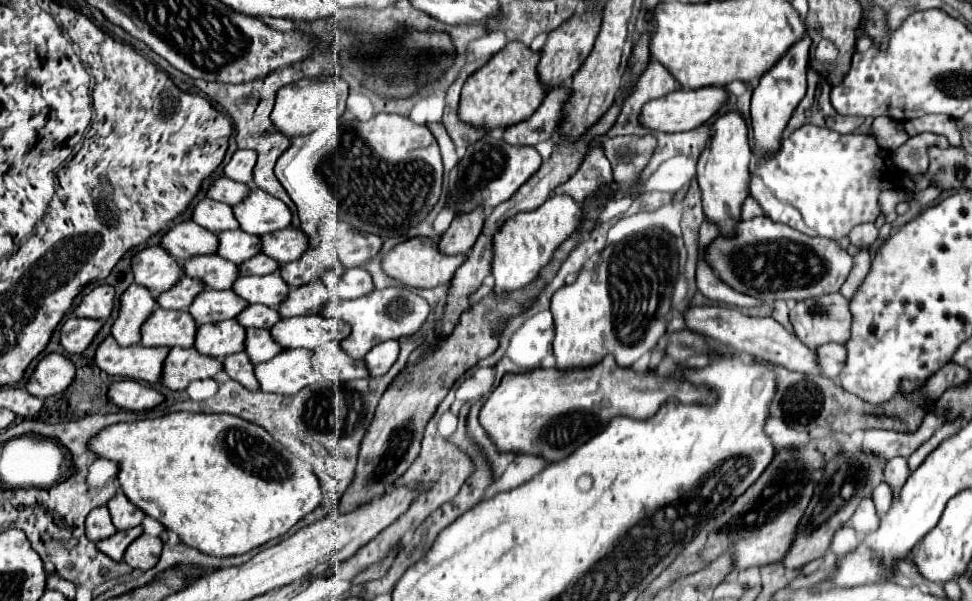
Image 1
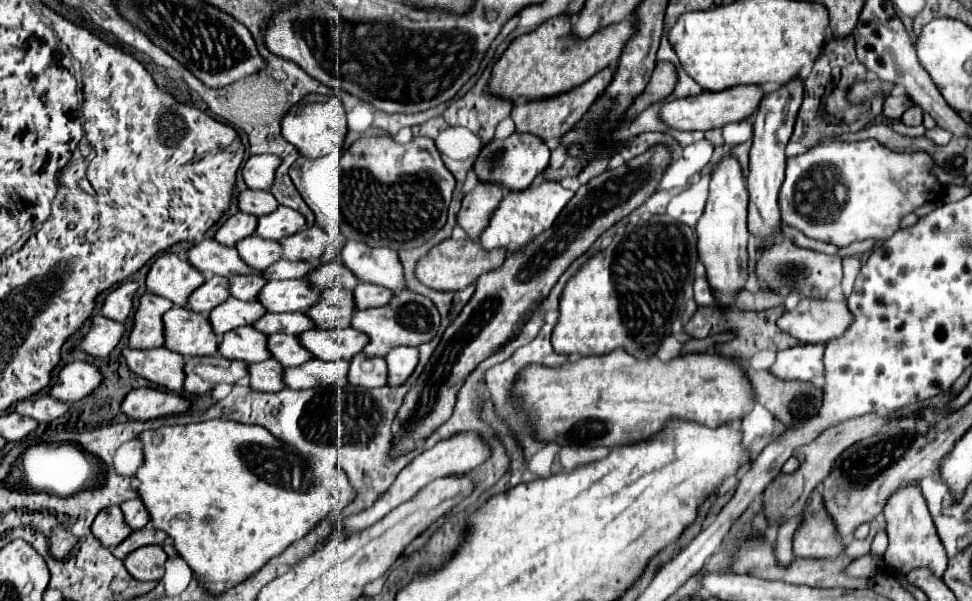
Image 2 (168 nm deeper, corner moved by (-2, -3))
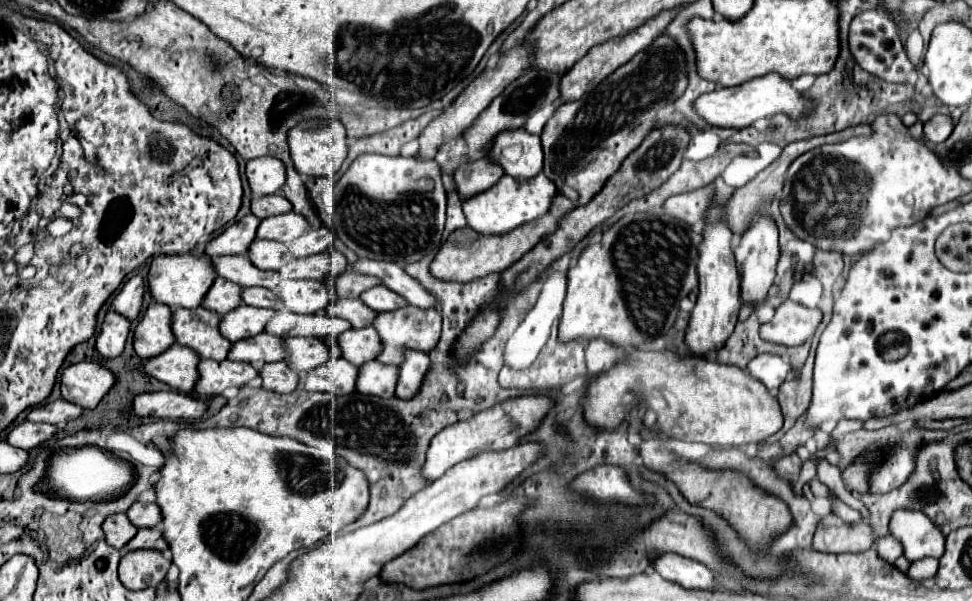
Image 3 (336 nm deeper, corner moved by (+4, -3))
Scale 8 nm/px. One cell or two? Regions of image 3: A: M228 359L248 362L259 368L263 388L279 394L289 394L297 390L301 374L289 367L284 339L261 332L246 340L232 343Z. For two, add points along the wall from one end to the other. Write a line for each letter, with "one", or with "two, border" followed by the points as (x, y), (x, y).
A: two, border (285, 360), (271, 361), (258, 367)

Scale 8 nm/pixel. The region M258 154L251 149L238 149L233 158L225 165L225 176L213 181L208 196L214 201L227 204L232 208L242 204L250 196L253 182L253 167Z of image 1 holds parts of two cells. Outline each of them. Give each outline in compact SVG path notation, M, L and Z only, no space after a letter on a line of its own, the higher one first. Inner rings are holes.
M238 149L233 158L225 165L225 176L237 181L252 185L253 167L255 167L258 154L251 149Z
M219 177L213 181L208 189L208 196L214 201L227 204L232 208L235 205L242 204L247 196L250 196L252 185L232 181L229 177Z

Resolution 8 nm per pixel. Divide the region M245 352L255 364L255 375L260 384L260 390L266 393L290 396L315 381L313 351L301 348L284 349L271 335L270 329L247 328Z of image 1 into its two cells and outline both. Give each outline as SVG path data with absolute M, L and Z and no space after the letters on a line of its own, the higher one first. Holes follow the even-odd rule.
M247 328L245 352L255 366L273 359L283 350L283 346L272 337L270 329Z
M288 348L269 361L255 366L260 390L290 396L315 381L313 351Z

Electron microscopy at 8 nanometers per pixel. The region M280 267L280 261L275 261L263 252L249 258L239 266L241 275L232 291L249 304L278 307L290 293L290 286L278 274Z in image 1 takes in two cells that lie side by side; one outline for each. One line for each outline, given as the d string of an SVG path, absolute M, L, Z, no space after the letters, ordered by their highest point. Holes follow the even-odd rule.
M262 252L245 261L239 266L239 270L242 276L266 276L279 272L280 267L282 267L280 261L275 261Z
M278 272L266 276L240 275L232 291L249 304L266 305L272 308L286 301L290 286Z

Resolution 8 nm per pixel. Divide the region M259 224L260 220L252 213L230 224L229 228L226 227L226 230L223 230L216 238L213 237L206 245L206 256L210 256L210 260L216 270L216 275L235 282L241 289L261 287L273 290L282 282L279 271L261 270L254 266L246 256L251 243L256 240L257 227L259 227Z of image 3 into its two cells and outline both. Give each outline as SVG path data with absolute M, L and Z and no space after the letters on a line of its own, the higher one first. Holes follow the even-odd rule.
M252 213L230 224L206 245L206 256L246 256L251 243L256 240L259 224L260 220Z
M221 256L210 258L216 275L235 282L242 288L261 287L273 290L281 282L279 271L261 270L249 261L247 256Z

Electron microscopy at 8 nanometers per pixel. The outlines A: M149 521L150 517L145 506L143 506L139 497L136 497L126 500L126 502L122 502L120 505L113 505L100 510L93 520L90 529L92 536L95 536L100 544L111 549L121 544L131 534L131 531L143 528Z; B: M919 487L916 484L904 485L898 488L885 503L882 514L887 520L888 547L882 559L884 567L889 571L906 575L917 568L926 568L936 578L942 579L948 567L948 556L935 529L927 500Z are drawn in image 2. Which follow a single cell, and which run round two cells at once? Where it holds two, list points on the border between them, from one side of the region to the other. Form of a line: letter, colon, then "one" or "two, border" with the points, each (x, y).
A: two, border (119, 505), (118, 508), (123, 521), (131, 530)
B: one

